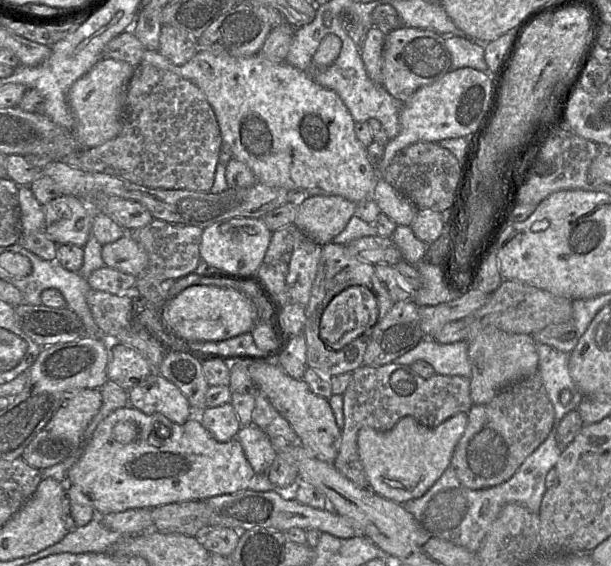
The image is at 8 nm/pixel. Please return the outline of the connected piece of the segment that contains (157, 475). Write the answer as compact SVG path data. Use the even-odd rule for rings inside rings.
M127 405L114 410L97 425L90 441L69 469L67 485L79 487L96 512L107 515L129 509L153 509L170 503L206 500L246 490L254 474L239 441L234 438L227 442L218 442L201 425L198 415L193 415L183 424L177 424L160 413L145 414ZM122 421L133 422L138 428L137 438L128 444L114 439L113 428Z

